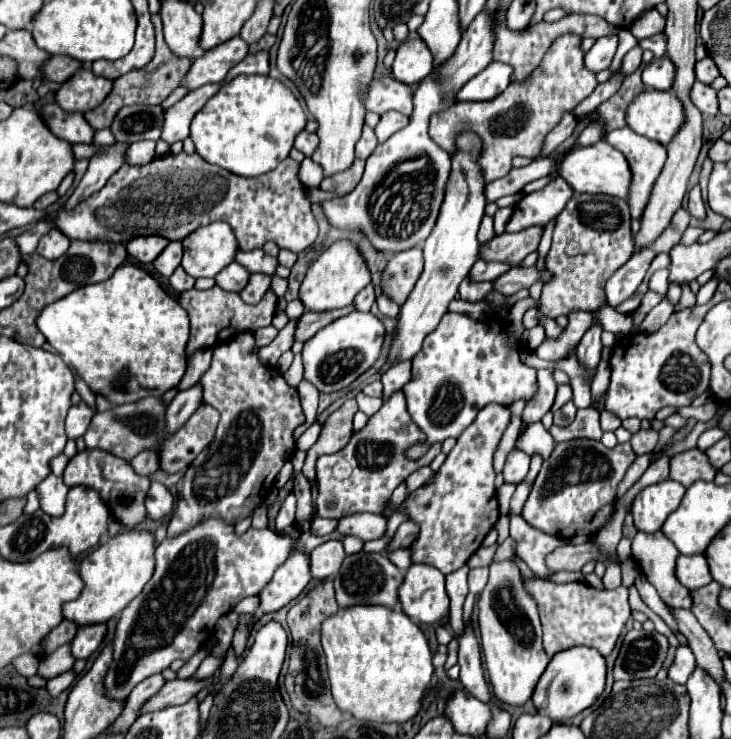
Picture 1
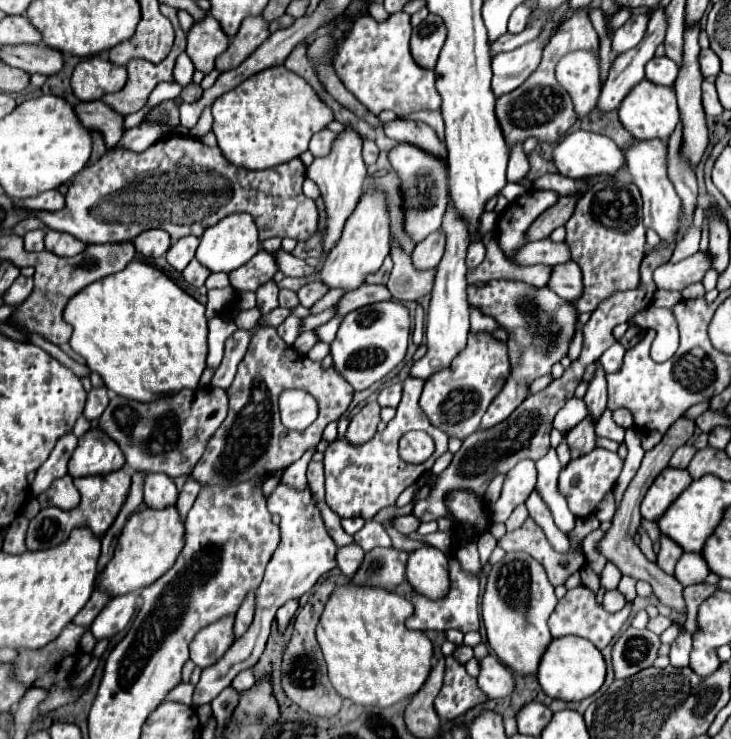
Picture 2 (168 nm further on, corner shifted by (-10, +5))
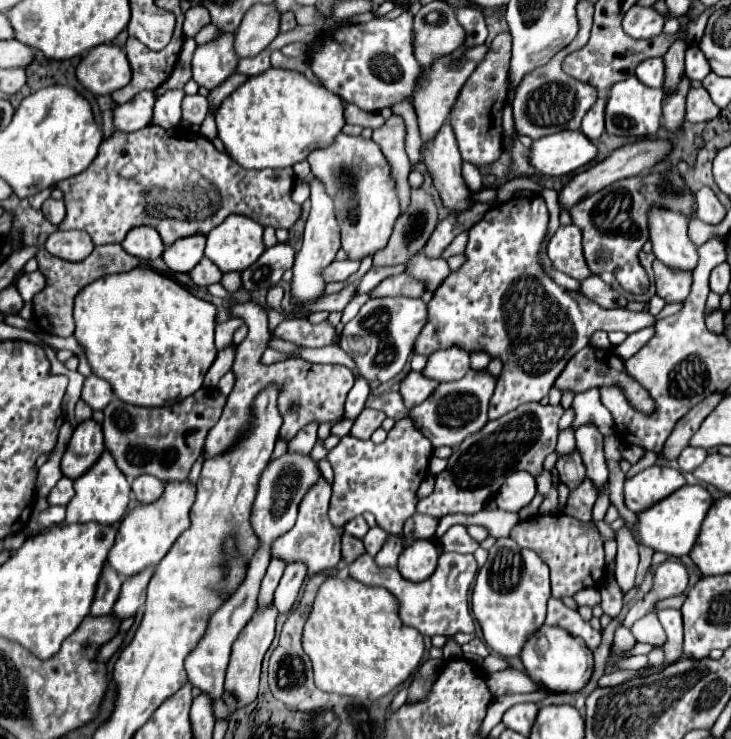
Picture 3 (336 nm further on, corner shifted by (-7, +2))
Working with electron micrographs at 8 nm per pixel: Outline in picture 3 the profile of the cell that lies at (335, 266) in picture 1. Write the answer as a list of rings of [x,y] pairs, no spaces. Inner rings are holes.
[[[339,133],[331,147],[313,151],[307,161],[311,175],[325,185],[327,195],[333,199],[335,219],[341,227],[341,245],[349,253],[349,259],[363,259],[383,249],[399,217],[399,195],[391,165],[381,153],[381,147],[373,139]]]

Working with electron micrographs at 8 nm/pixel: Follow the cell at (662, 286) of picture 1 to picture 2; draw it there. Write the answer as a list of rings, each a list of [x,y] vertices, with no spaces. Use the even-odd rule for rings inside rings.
[[[690,226],[690,230],[684,234],[684,238],[682,238],[682,240],[678,242],[678,246],[674,248],[674,254],[672,254],[670,262],[678,262],[678,260],[682,260],[682,258],[696,253],[699,250],[701,232],[702,230],[700,228]]]

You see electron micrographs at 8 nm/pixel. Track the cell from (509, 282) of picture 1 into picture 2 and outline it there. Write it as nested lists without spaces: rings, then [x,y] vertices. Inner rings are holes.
[[[566,262],[552,266],[550,280],[546,284],[552,292],[556,292],[564,300],[574,300],[582,294],[582,272],[576,262]]]

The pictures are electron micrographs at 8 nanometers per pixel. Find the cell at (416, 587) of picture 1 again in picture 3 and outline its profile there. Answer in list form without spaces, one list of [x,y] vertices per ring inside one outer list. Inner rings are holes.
[[[415,539],[399,555],[397,569],[407,581],[419,583],[433,575],[433,571],[437,567],[437,559],[439,559],[439,551],[437,551],[435,543],[431,543],[429,539],[427,541]]]

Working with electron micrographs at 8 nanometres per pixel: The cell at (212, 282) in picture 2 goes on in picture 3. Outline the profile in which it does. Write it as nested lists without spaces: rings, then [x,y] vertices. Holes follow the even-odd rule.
[[[223,273],[223,279],[221,279],[221,285],[229,291],[229,293],[235,293],[239,289],[243,289],[243,281],[241,281],[241,273]]]

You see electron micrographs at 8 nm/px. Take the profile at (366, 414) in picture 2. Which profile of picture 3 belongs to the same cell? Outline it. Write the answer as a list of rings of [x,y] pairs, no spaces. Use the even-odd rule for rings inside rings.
[[[363,409],[361,415],[357,417],[353,429],[351,429],[351,435],[357,437],[357,439],[369,439],[371,433],[375,429],[381,427],[381,423],[385,421],[385,413],[383,411],[375,411],[375,409]]]

